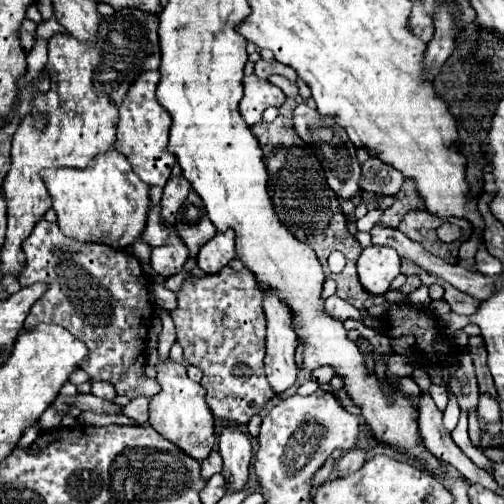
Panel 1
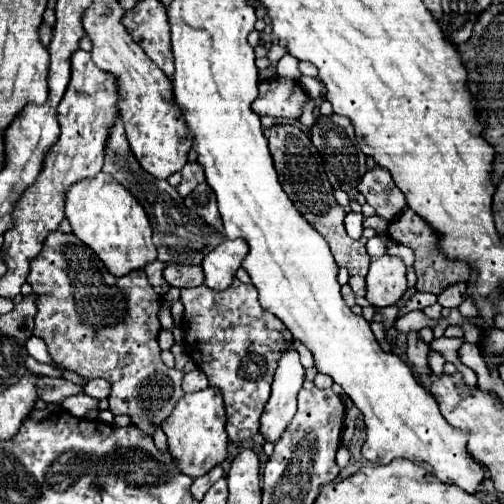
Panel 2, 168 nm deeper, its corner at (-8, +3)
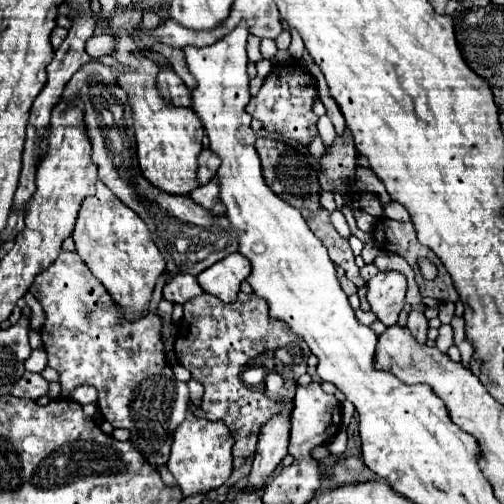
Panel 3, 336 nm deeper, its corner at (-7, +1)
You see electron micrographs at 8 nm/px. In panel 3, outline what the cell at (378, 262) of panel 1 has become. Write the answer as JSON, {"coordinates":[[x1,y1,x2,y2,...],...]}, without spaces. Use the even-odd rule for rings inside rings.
{"coordinates":[[379,271,367,281,367,301,383,325,395,325,405,305,407,279,399,271]]}

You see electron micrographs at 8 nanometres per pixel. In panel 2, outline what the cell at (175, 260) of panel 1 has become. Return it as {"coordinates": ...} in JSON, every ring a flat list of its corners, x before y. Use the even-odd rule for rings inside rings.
{"coordinates":[[168,265,164,269,164,279,168,285,184,289,184,287,198,287,204,283,202,267,192,265]]}

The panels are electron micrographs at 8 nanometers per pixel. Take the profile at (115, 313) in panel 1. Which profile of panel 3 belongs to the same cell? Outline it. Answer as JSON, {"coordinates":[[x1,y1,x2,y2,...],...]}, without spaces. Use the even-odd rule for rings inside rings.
{"coordinates":[[61,249,59,257,41,271,29,291,37,297,45,311,45,325,41,327,41,339,43,349,49,357,49,367,59,373,61,383,61,397,69,399,73,389,81,385,93,385,99,391,99,407,113,427,129,429,133,445,151,461,151,465,159,467,167,463,169,449,171,449,171,433,175,431,175,425,185,419,189,399,189,387,187,383,179,381,171,367,165,361,163,353,163,341,161,341,161,327,163,319,155,313,145,313,137,321,129,321,121,305,113,301,109,291,97,281,97,277,91,273,91,269,83,263,83,259,75,251]]}

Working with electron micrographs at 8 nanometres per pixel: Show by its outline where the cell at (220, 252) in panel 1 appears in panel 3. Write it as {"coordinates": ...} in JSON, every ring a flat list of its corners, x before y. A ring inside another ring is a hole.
{"coordinates":[[231,253,197,275,203,291,219,297,223,303,235,301,241,281,251,273,251,263,241,253]]}

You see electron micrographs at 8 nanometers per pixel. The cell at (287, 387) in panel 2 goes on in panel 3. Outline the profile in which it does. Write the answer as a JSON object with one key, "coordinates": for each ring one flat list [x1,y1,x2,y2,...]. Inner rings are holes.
{"coordinates":[[277,413,261,427,247,489,259,489,267,483,269,475,287,455,289,431,291,431,291,423,289,423,289,415,285,413]]}

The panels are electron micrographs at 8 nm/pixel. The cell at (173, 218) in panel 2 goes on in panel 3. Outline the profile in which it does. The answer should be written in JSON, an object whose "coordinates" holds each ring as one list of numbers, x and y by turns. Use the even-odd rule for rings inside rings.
{"coordinates":[[97,61,87,63,87,67,79,69,71,77,67,91,63,91,63,97,69,97,75,93,75,89,83,93,87,133,93,145,93,161,99,167,99,179,147,223,155,245,165,257,167,271,171,275,199,275,229,253,235,253,239,249,239,243,235,241,235,231,231,229,231,223,225,215,209,215,203,207,195,205,191,197,165,193,143,177,137,163,137,145,135,133,131,129,131,113,127,113,127,97,123,97,123,89,115,85,111,67,105,67]]}

